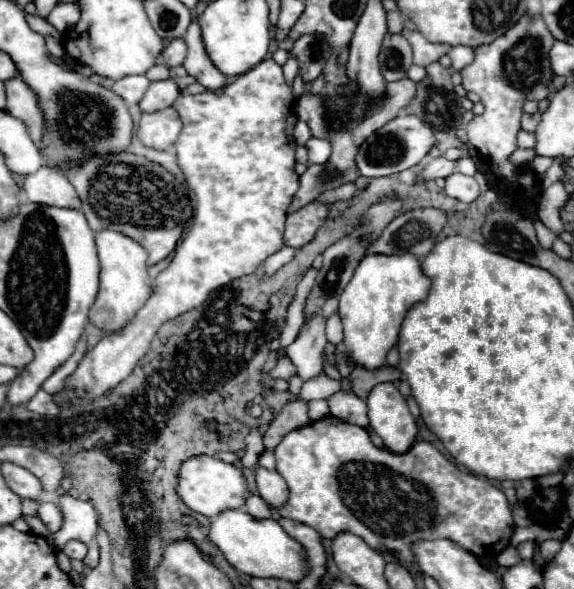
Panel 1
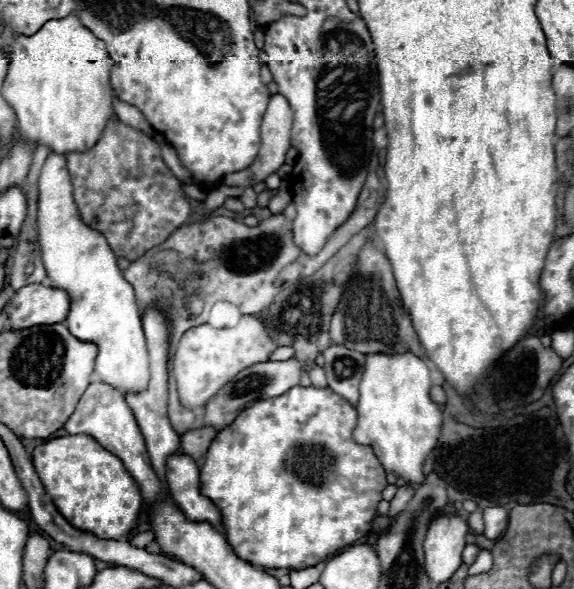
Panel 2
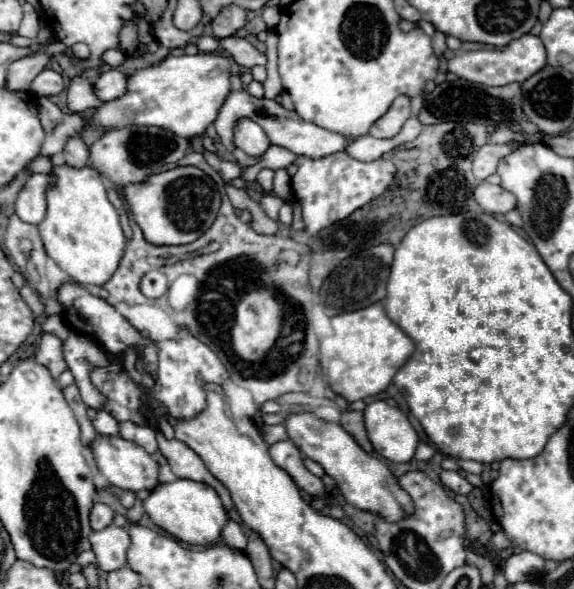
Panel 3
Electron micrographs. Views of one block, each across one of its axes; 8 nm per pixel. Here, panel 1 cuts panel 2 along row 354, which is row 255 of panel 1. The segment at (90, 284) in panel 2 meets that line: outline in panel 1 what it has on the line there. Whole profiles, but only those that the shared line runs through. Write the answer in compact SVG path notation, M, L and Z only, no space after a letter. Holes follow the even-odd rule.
M114 230L98 232L96 248L100 258L100 292L94 306L90 308L90 322L104 332L118 332L132 322L136 312L146 304L148 296L152 296L152 278L148 276L146 250L132 238Z

